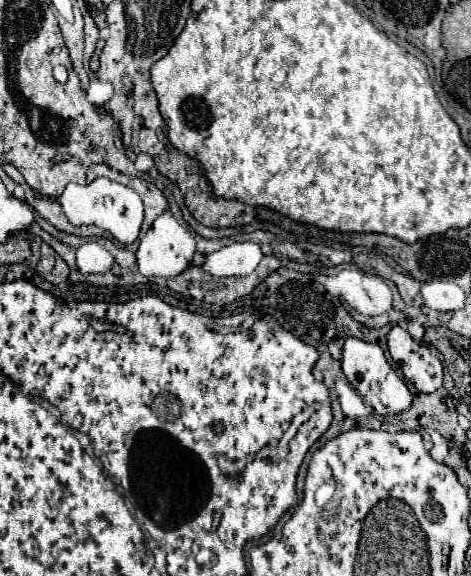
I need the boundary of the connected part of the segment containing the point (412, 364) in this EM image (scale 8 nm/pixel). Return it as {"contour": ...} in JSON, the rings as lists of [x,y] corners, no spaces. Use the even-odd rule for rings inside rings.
{"contour":[[[402,327],[388,333],[388,351],[400,365],[404,377],[420,391],[434,393],[442,387],[442,363],[424,343],[416,343]]]}

